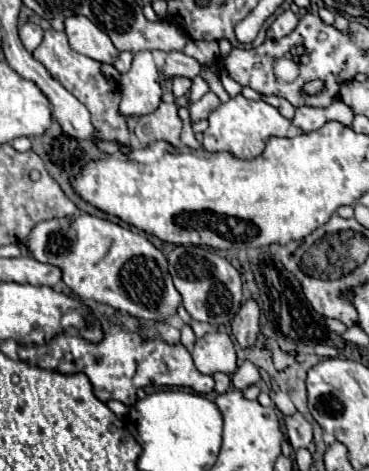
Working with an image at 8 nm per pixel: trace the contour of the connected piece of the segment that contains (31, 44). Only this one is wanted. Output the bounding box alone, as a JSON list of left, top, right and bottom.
[19,21,43,51]

